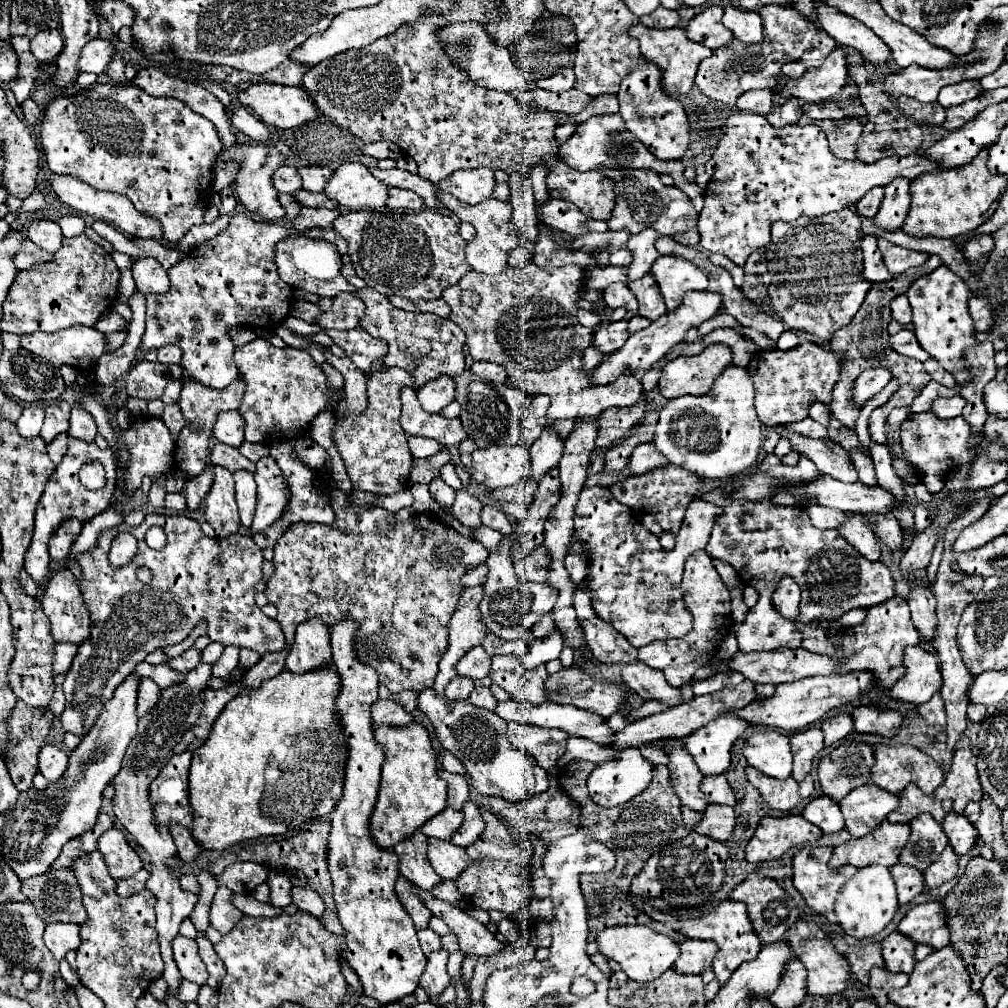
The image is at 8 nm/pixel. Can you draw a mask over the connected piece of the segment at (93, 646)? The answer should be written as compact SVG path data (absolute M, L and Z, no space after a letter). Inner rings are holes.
M149 513L139 527L127 527L125 523L107 529L105 533L99 535L99 545L91 549L85 555L79 555L77 561L81 563L83 569L83 599L85 605L91 611L91 635L89 639L79 647L73 665L65 677L63 691L67 697L65 711L61 713L61 725L65 731L75 733L75 735L85 735L93 723L97 721L105 701L113 697L113 691L119 687L121 681L125 681L137 663L145 659L147 653L165 647L169 643L177 643L179 637L187 637L187 633L193 629L193 625L201 619L209 621L209 631L207 636L211 641L217 641L221 645L235 645L239 649L247 647L259 655L271 653L271 651L283 651L285 649L285 637L279 627L279 623L271 617L267 617L259 605L255 603L255 585L263 579L261 573L261 563L263 563L263 553L255 545L251 537L243 535L231 535L231 537L207 537L203 535L199 523L195 519L189 519L185 515L161 515L161 513ZM151 525L161 525L167 533L167 545L161 551L149 549L145 543L145 533L147 527ZM119 531L129 531L131 535L141 535L141 551L135 555L133 561L121 569L113 569L107 561L109 545L113 537ZM137 567L149 567L153 571L153 581L149 585L141 583L135 575Z

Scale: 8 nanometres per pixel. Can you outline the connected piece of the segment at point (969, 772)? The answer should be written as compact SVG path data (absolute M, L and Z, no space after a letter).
M961 747L953 755L953 765L943 785L933 793L937 799L953 799L953 811L963 813L969 801L981 801L983 791L975 769L975 755L969 747Z

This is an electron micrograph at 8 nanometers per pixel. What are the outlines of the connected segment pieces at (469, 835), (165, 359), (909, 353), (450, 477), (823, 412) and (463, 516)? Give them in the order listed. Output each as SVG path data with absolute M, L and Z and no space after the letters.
M467 801L463 805L463 813L465 813L465 821L459 827L459 831L451 837L451 843L461 845L461 847L469 847L485 829L485 821L479 813L479 805L473 801Z
M163 345L161 349L157 349L157 359L161 363L181 363L183 351L177 345Z
M903 329L903 331L899 331L897 335L893 335L893 337L891 337L891 347L893 347L897 353L901 353L901 355L905 355L905 357L913 357L913 359L917 359L917 361L927 361L927 359L929 359L929 353L919 345L915 333L909 331L909 329Z
M451 461L441 467L441 477L443 477L443 481L445 481L447 485L451 485L453 489L459 489L459 487L461 487L461 479L459 479L459 475L455 473L455 465L453 465Z
M815 403L815 405L811 405L811 409L809 409L809 417L827 427L827 421L829 421L829 407Z
M459 489L457 491L457 497L455 497L455 503L453 503L453 513L455 517L465 525L465 527L471 527L471 529L477 529L481 527L481 501L477 501L473 495L469 495L465 489Z

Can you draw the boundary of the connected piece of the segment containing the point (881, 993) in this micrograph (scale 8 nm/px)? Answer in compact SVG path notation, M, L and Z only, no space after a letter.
M875 967L871 969L871 979L869 979L869 991L875 997L877 1005L887 1005L887 993L895 987L905 987L909 981L907 973L891 973L887 969Z

